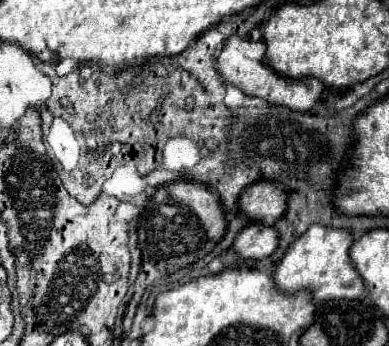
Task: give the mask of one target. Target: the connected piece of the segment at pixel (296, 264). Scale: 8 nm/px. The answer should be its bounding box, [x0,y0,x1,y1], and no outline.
[273,225,365,301]

